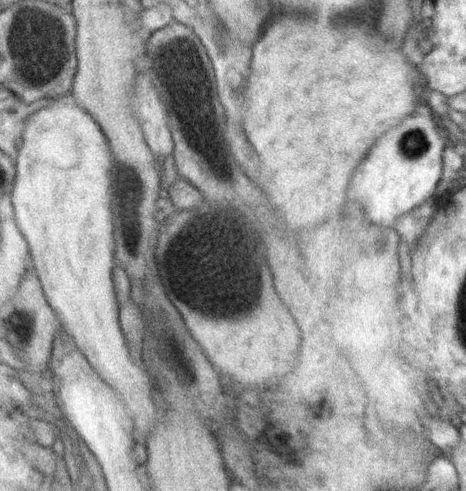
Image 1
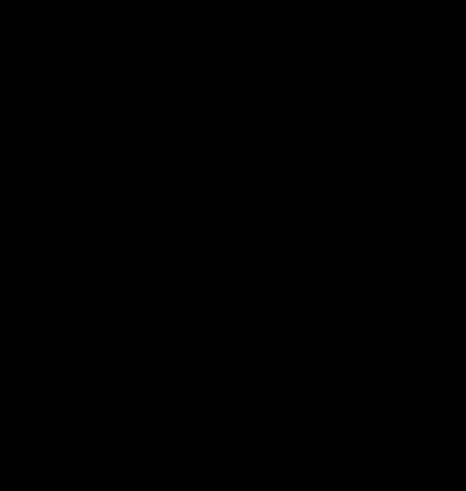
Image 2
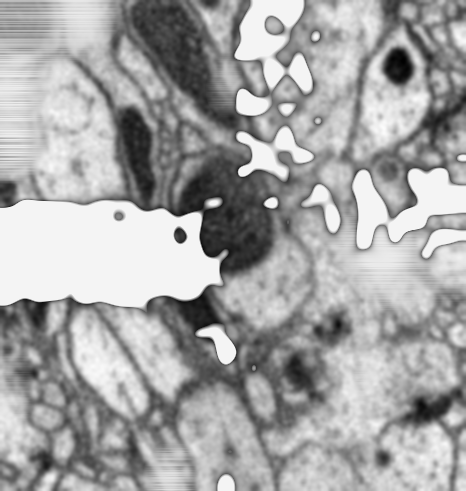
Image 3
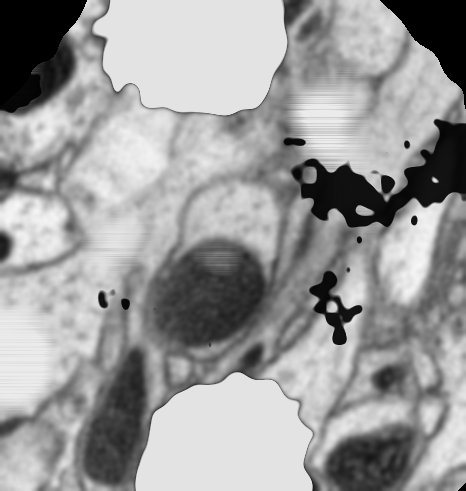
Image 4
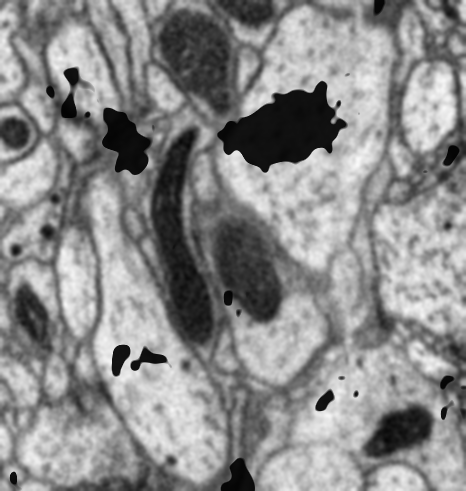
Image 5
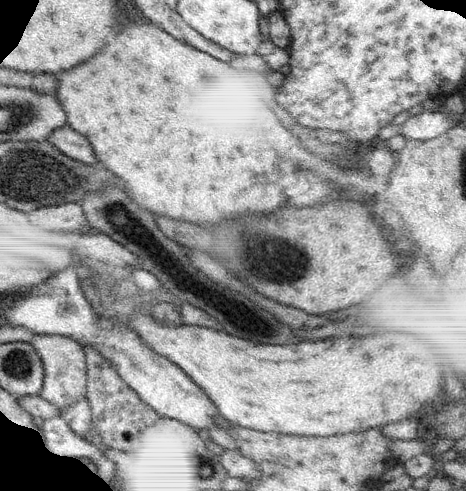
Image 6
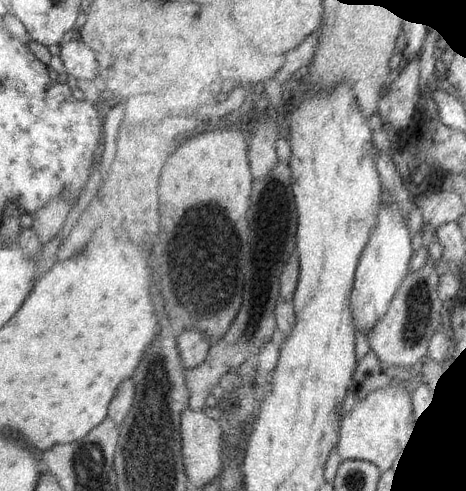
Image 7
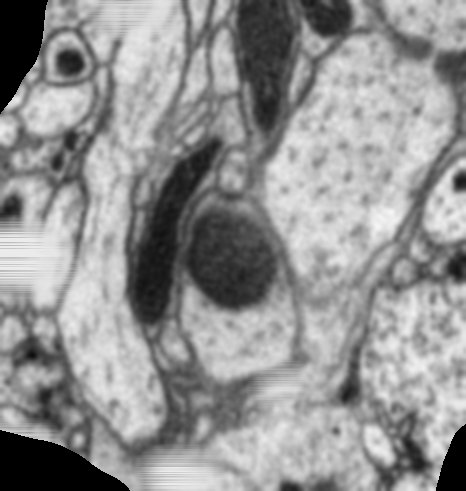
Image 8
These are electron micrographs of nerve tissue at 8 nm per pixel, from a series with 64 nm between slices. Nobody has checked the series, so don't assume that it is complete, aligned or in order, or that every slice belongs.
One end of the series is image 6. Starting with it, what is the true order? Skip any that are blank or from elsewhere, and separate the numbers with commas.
6, 5, 8, 7, 3, 1, 4

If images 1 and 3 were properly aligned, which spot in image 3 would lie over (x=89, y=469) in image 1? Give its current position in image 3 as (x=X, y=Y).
(x=110, y=427)

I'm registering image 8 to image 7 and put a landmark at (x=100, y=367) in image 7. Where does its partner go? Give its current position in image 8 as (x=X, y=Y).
(x=325, y=131)

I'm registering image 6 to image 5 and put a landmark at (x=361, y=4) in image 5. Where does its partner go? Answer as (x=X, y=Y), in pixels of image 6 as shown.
(x=94, y=26)

